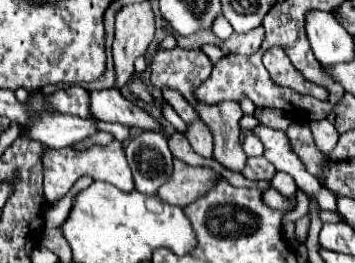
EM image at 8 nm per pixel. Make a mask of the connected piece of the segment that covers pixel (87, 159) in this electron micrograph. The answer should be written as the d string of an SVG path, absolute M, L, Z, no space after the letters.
M110 142L108 146L92 146L84 152L74 152L72 148L62 148L62 150L46 150L44 156L44 196L48 202L56 202L62 196L70 192L70 188L76 184L78 178L90 176L92 180L100 182L110 182L122 192L132 192L134 190L134 178L130 172L130 166L126 162L124 146L120 142Z

